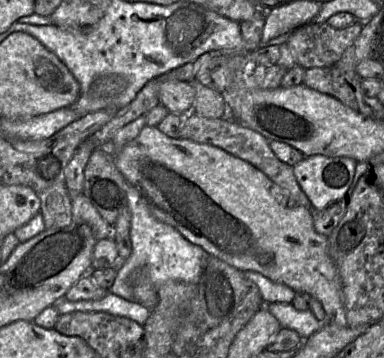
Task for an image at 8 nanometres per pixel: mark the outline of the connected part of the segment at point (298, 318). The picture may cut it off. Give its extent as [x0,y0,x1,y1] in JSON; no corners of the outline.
[264,303,323,339]

